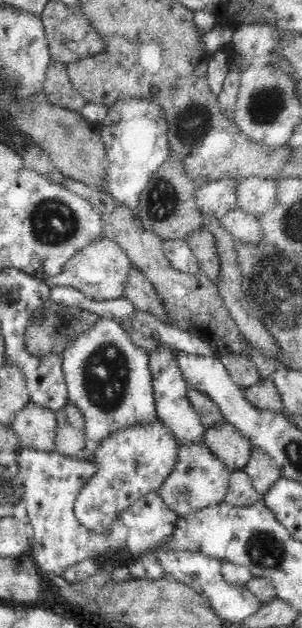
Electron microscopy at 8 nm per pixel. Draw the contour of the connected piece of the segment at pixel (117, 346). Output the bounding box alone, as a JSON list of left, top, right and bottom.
[61,314,159,457]

